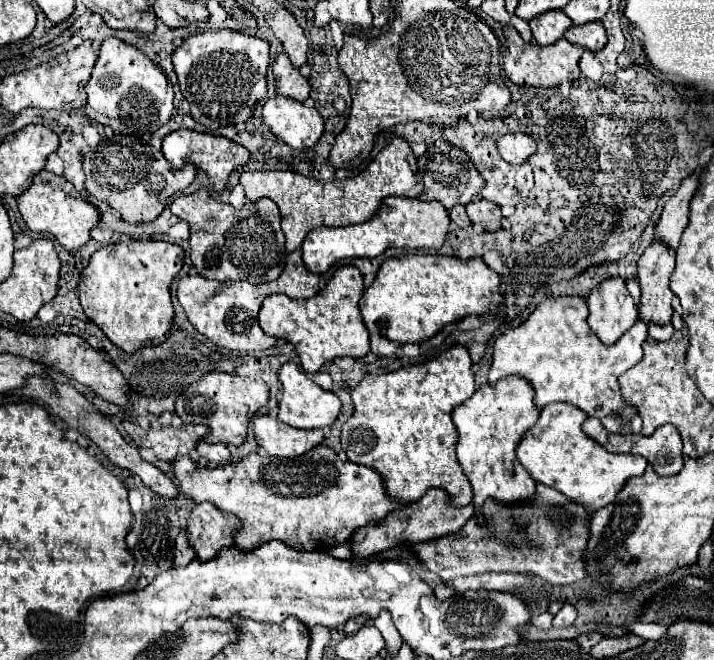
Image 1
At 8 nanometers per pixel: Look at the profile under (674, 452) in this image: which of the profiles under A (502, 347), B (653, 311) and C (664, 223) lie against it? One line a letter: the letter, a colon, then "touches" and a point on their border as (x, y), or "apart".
A: touches (594, 417)
B: apart
C: apart

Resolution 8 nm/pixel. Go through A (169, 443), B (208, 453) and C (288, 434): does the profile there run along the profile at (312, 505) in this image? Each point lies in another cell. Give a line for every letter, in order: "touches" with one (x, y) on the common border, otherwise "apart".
A: touches (180, 455)
B: touches (223, 463)
C: touches (291, 457)

